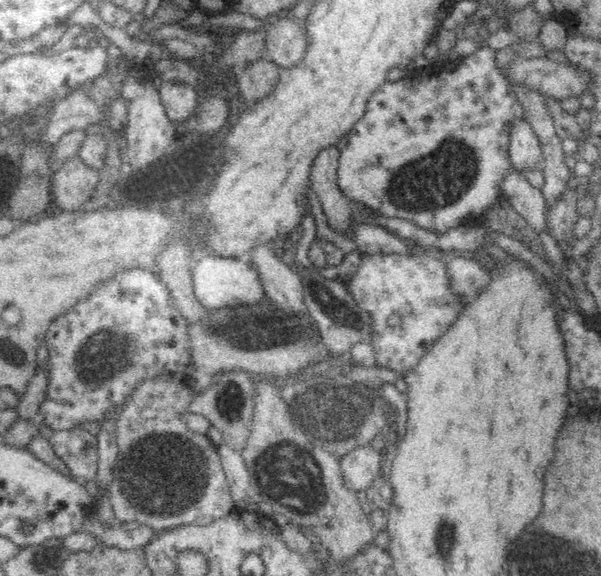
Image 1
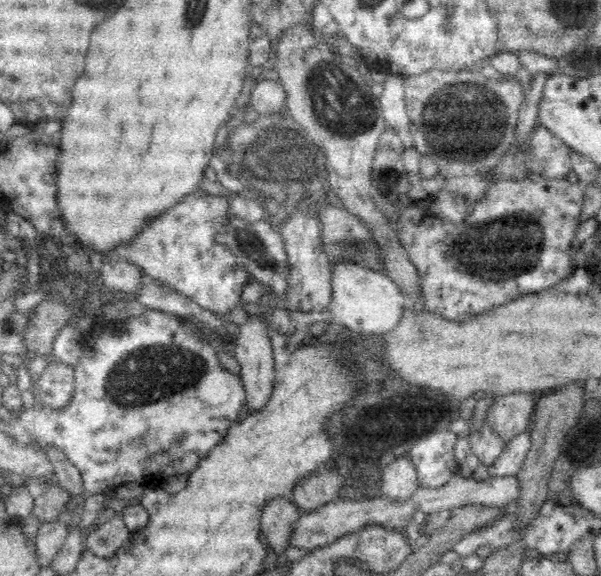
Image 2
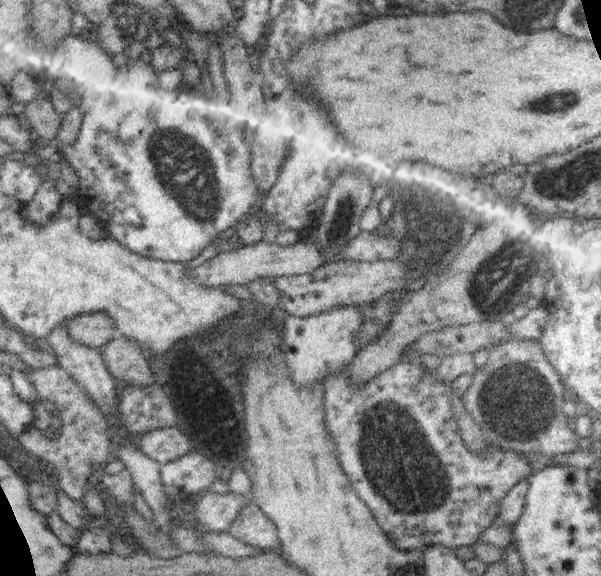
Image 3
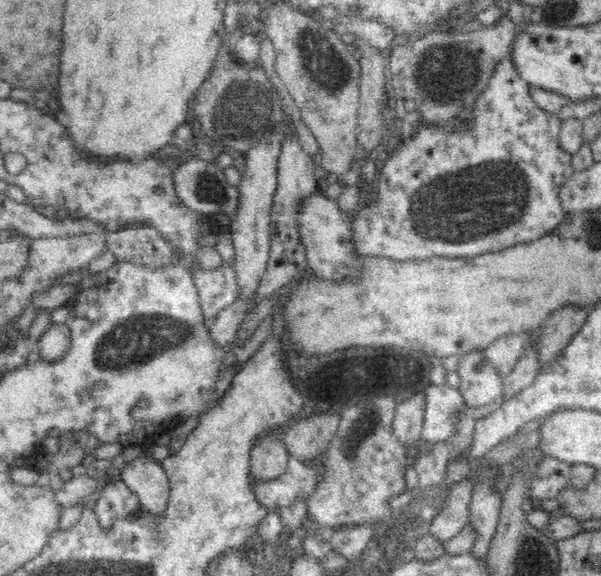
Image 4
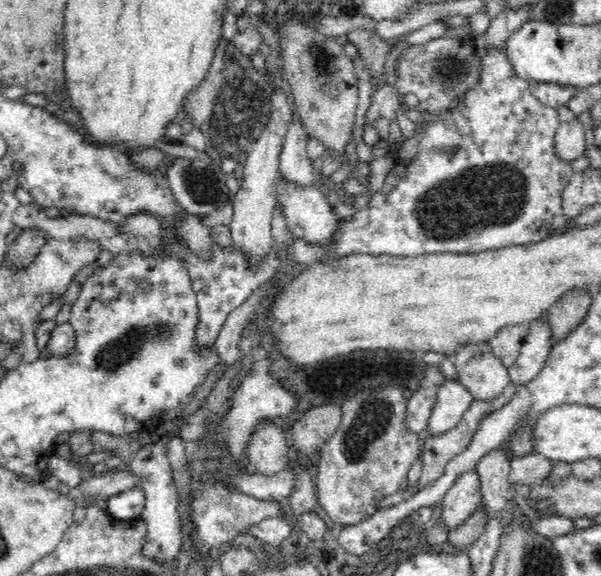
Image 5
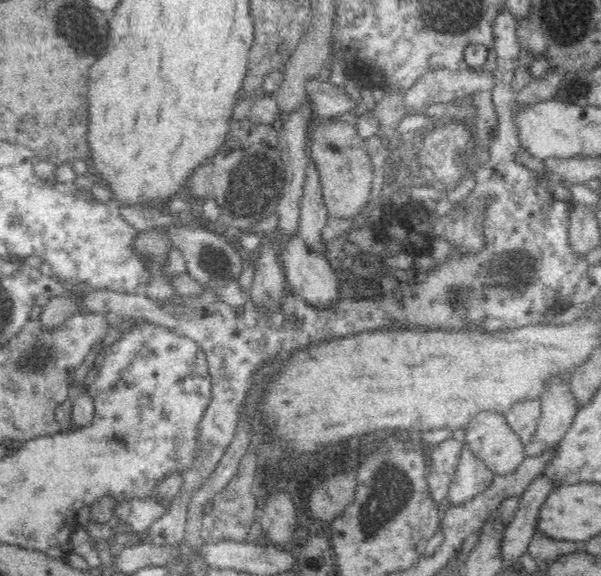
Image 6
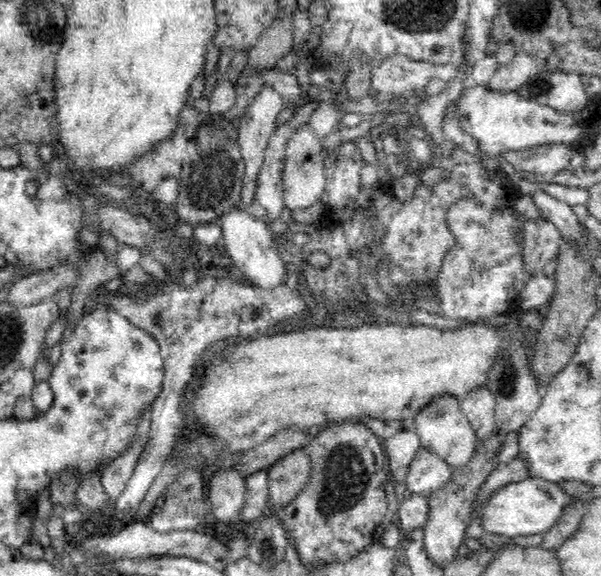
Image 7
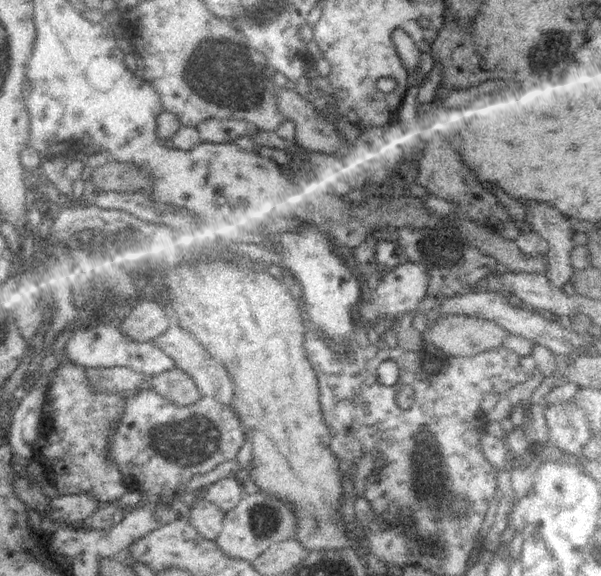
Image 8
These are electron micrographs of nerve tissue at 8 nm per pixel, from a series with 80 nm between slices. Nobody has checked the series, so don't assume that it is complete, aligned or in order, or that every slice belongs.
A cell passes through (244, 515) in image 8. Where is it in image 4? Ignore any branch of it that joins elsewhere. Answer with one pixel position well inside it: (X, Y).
(481, 384)

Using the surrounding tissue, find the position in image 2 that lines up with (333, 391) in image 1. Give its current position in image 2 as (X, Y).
(283, 181)

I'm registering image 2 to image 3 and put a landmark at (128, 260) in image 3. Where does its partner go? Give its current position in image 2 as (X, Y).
(220, 453)

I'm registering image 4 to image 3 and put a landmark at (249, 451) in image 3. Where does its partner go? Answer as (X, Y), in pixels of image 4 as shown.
(428, 347)

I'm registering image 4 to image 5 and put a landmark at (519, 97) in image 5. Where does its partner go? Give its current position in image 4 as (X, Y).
(519, 99)

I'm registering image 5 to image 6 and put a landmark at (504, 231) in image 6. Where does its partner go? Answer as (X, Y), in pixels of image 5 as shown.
(487, 151)

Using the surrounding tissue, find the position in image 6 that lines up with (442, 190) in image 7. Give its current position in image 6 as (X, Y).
(483, 194)

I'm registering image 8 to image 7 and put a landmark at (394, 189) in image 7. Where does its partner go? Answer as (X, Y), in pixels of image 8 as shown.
(473, 430)

